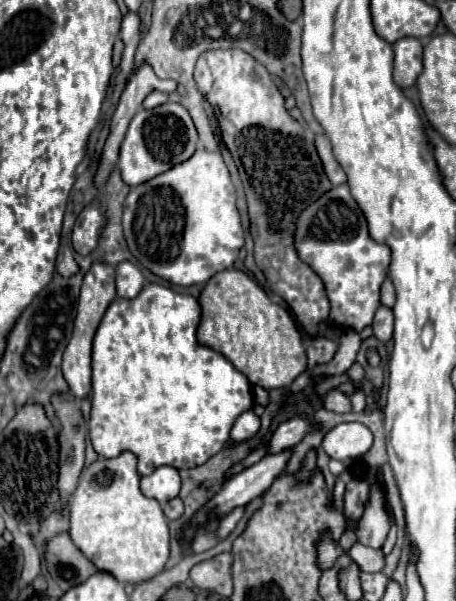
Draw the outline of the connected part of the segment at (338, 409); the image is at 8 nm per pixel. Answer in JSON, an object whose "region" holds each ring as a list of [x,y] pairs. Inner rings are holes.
{"region":[[[332,389],[326,397],[324,397],[324,407],[334,411],[334,413],[350,413],[352,411],[352,403],[350,397],[346,397],[344,393]]]}

